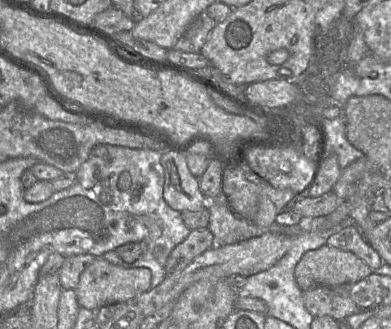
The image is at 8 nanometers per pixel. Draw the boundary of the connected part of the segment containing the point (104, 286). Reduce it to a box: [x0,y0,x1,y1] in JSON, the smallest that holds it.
[75,257,151,309]

